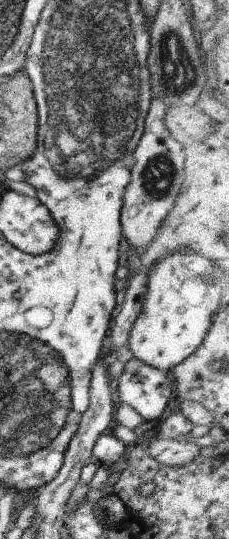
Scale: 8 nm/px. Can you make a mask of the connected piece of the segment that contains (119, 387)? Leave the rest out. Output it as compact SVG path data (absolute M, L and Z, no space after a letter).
M134 357L128 359L123 364L122 373L119 375L115 383L115 397L118 404L130 405L140 417L144 420L146 427L154 427L157 422L165 415L167 412L166 405L169 402L168 398L172 397L172 382L169 382L166 378L166 374L155 367L143 364L140 360L134 359Z

